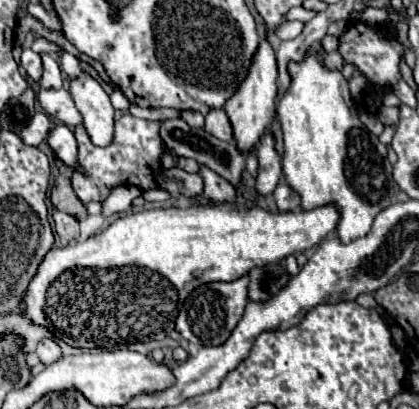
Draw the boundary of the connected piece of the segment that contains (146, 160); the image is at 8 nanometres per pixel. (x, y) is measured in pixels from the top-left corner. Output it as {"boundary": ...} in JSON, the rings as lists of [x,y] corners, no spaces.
{"boundary":[[[123,114],[115,122],[115,138],[107,148],[93,146],[83,126],[75,128],[75,138],[79,142],[79,164],[89,172],[89,176],[81,176],[73,172],[71,178],[73,190],[83,204],[91,200],[105,202],[105,198],[109,196],[107,190],[113,190],[115,186],[137,186],[139,190],[157,188],[155,176],[159,170],[163,170],[161,156],[165,152],[163,142],[159,140],[159,122],[141,120],[131,114]]]}

